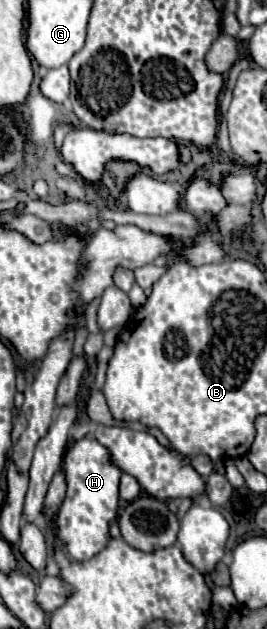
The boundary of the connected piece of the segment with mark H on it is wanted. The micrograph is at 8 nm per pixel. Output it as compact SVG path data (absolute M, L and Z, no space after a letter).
M88 435L74 441L66 453L72 453L72 465L64 465L68 489L54 521L54 529L60 541L66 545L70 557L74 557L76 561L86 561L94 557L108 541L108 525L116 519L118 511L120 469L110 463L108 449Z

